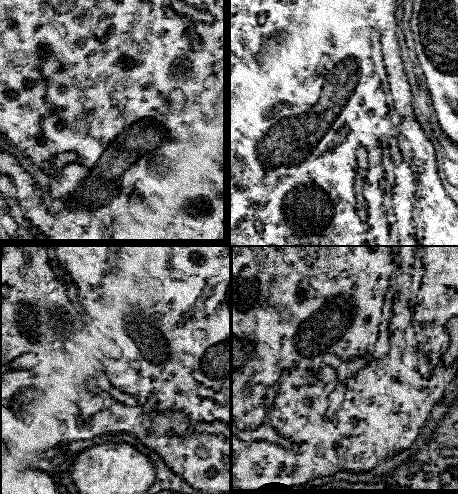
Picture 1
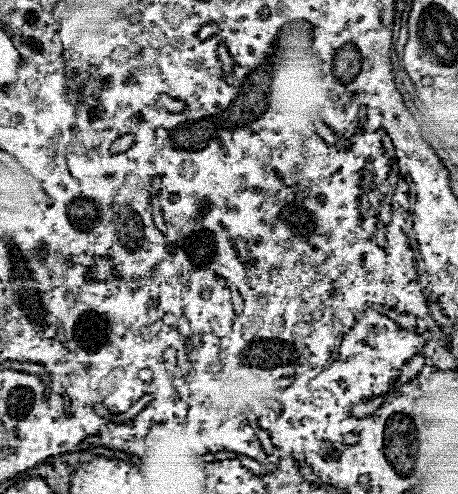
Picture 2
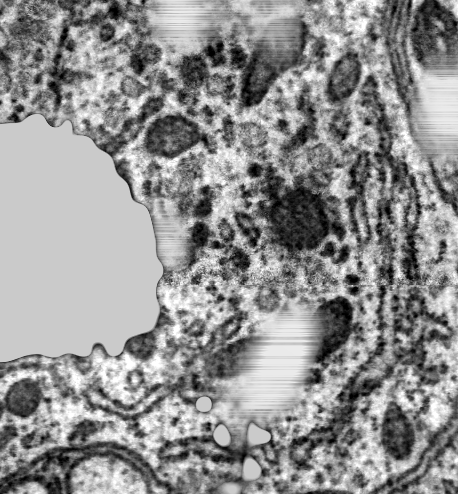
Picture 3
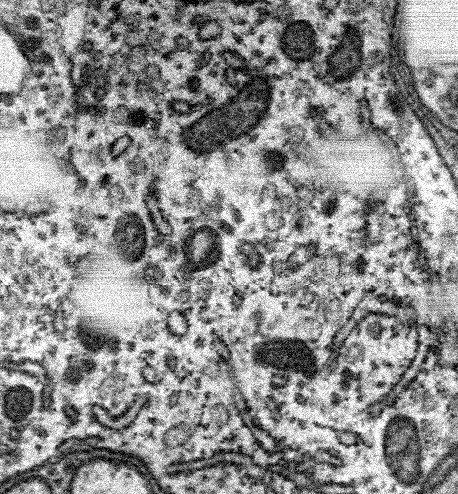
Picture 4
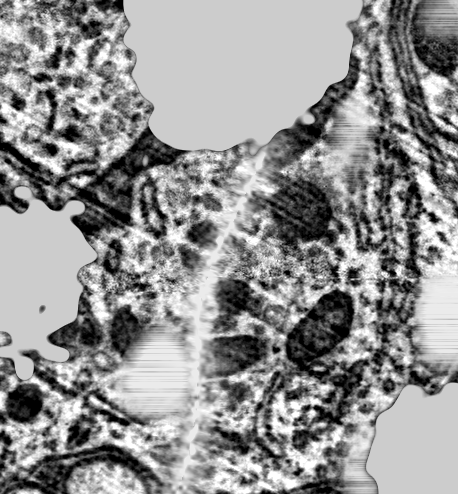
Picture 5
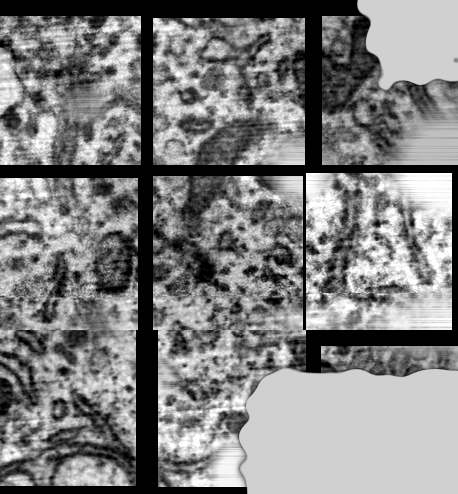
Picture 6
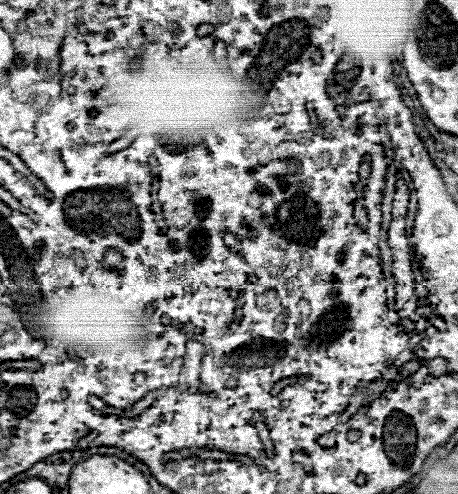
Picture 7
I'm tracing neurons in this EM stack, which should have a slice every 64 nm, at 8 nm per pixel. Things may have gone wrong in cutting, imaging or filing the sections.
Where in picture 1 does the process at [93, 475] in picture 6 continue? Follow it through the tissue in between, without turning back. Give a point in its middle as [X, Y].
[109, 473]

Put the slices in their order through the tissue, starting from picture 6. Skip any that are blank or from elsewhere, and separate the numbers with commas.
6, 4, 2, 7, 3, 5, 1

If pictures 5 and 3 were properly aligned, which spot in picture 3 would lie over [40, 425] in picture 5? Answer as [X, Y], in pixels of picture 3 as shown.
[42, 418]

